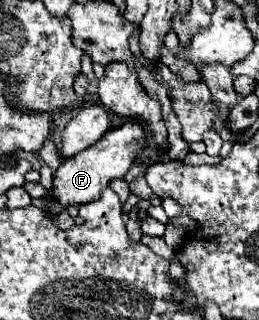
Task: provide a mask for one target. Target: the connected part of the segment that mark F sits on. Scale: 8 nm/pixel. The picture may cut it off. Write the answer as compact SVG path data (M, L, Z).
M124 123L118 129L110 129L100 141L96 141L96 145L90 145L76 157L64 159L54 173L52 191L42 197L46 211L50 215L58 215L62 209L80 207L88 201L96 201L112 179L124 177L128 173L128 169L136 159L136 153L142 147L144 147L144 129L136 123Z

